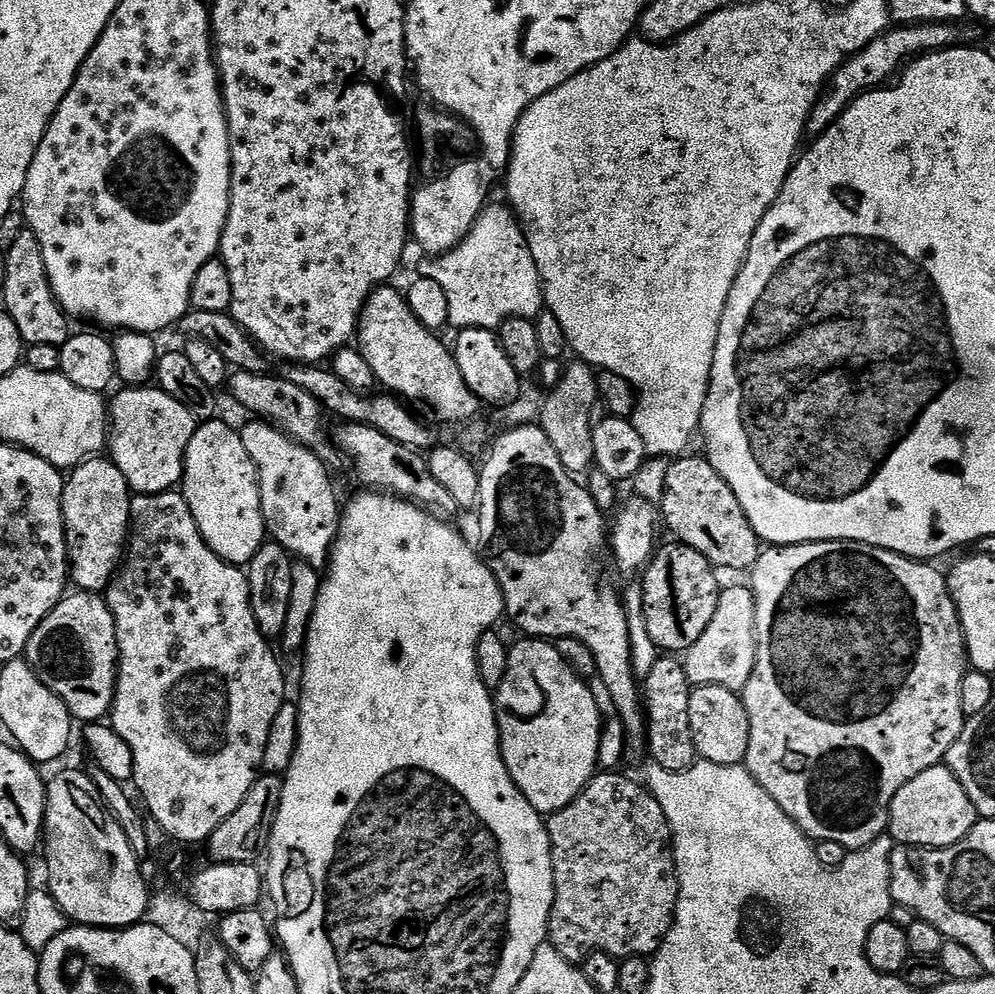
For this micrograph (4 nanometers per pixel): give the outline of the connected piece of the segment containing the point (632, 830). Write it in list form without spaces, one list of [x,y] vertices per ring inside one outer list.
[[[600,770],[593,776],[592,781],[562,810],[551,813],[547,817],[548,837],[552,847],[552,873],[554,874],[554,902],[548,919],[547,943],[558,950],[562,958],[566,958],[571,964],[579,965],[587,956],[595,952],[605,952],[617,958],[629,956],[655,957],[656,951],[662,946],[662,942],[668,937],[668,931],[672,928],[672,921],[676,919],[676,903],[680,897],[680,883],[676,877],[676,857],[672,847],[672,828],[668,824],[666,814],[662,806],[643,783],[635,784],[628,776],[619,776],[616,770]]]

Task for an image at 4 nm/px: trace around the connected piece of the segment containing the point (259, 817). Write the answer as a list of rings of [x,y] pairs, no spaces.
[[[261,774],[257,776],[254,786],[250,786],[250,794],[214,830],[212,837],[206,842],[206,849],[212,855],[211,859],[217,864],[256,864],[265,859],[270,846],[270,834],[274,830],[274,822],[278,818],[278,806],[282,802],[282,790],[284,781],[276,774]]]

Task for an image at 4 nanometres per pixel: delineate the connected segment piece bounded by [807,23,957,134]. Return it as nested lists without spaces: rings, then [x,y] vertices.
[[[955,23],[896,26],[884,35],[874,38],[874,42],[870,42],[861,52],[855,52],[848,57],[825,84],[819,100],[812,107],[812,119],[808,122],[807,131],[812,134],[825,132],[848,109],[849,102],[862,92],[870,92],[874,88],[887,85],[888,76],[895,77],[905,62],[923,56],[925,52],[941,52],[943,48],[953,47],[957,43],[956,28]]]

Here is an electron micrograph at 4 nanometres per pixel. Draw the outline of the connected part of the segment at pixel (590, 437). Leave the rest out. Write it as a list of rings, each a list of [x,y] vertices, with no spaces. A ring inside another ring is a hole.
[[[575,362],[563,369],[556,387],[547,393],[544,405],[540,408],[538,423],[541,430],[550,438],[550,446],[554,446],[554,454],[573,474],[587,473],[596,463],[594,458],[594,434],[589,425],[590,410],[598,401],[596,390],[597,373],[592,365]]]

